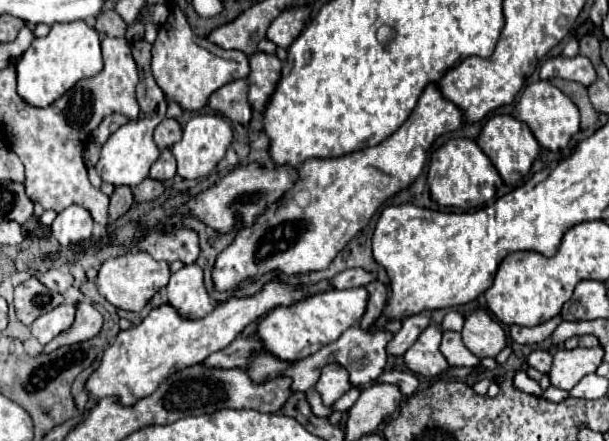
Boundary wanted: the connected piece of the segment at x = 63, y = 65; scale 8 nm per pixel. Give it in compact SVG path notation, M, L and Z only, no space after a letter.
M77 20L73 24L53 24L51 32L35 38L17 64L17 92L33 106L47 106L63 96L81 78L91 78L103 70L101 40L95 28Z

